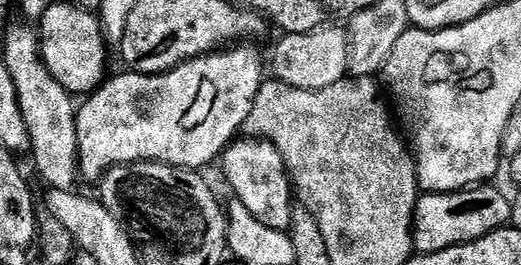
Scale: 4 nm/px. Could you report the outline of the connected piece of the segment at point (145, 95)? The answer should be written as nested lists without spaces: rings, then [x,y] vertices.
[[[236,44],[231,48],[221,48],[210,54],[203,54],[200,58],[192,58],[173,70],[164,74],[138,74],[123,72],[116,74],[112,79],[96,87],[79,103],[76,112],[76,127],[78,128],[78,156],[80,157],[79,177],[88,182],[99,183],[104,175],[114,166],[128,166],[132,162],[161,162],[167,166],[180,166],[184,170],[199,171],[200,166],[208,166],[212,161],[219,159],[224,151],[232,145],[234,139],[243,131],[244,122],[250,116],[250,108],[254,108],[254,100],[260,91],[261,82],[266,78],[266,62],[260,59],[260,54],[252,44]]]

